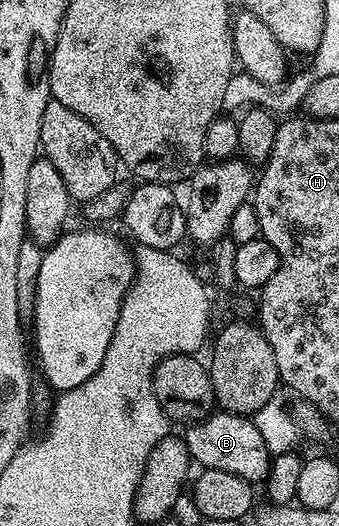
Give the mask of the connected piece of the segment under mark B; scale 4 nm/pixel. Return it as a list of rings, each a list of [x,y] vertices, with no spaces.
[[[213,412],[201,422],[191,423],[182,434],[191,461],[197,467],[222,472],[234,472],[253,484],[263,483],[268,477],[270,455],[255,421],[243,414]]]

